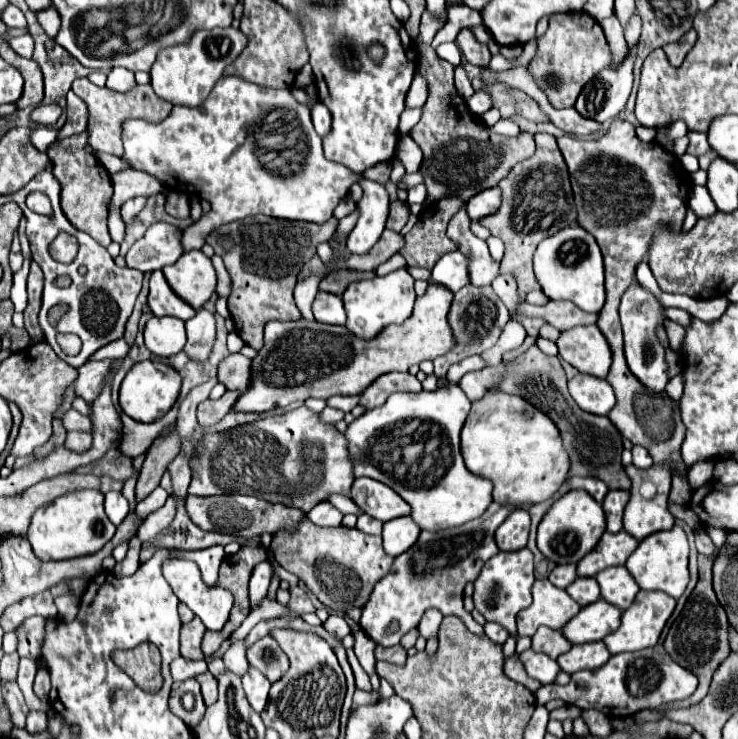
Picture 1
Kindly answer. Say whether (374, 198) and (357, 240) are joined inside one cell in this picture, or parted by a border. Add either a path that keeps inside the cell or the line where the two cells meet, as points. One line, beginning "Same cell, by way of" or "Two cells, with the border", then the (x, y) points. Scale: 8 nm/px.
Same cell, by way of (372, 229)

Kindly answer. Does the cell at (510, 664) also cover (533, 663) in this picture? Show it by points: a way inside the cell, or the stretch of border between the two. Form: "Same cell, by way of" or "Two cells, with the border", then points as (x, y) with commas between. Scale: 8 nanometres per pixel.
Two cells, with the border (516, 655), (517, 658), (519, 658), (519, 660), (522, 662), (525, 672), (532, 679), (539, 681), (541, 685)

